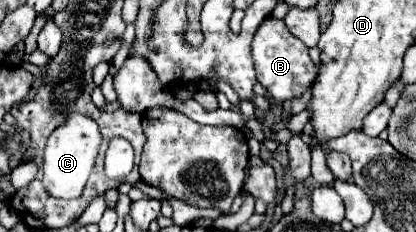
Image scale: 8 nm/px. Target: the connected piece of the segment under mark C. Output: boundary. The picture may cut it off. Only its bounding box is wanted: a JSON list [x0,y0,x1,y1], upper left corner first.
[43,113,101,199]

